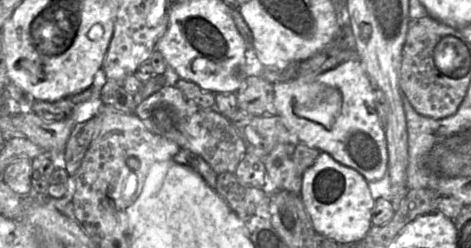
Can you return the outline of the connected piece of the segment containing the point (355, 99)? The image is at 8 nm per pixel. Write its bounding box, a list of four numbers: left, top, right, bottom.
[274,60,388,182]

